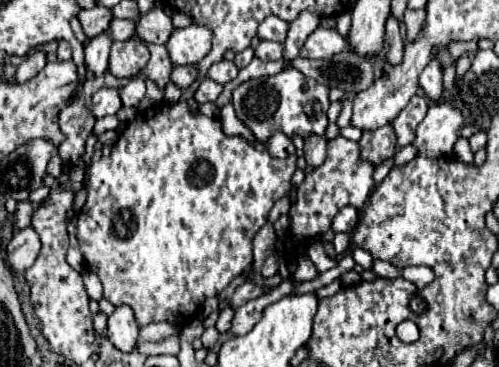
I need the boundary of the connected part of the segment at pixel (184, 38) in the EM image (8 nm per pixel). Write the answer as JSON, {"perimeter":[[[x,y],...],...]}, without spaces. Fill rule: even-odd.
{"perimeter":[[[198,24],[176,28],[166,42],[170,60],[174,64],[196,64],[210,52],[210,46],[212,46],[212,32]]]}

